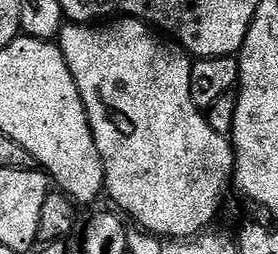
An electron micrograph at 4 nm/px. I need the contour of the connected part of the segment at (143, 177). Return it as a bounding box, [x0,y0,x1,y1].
[57,18,235,238]

